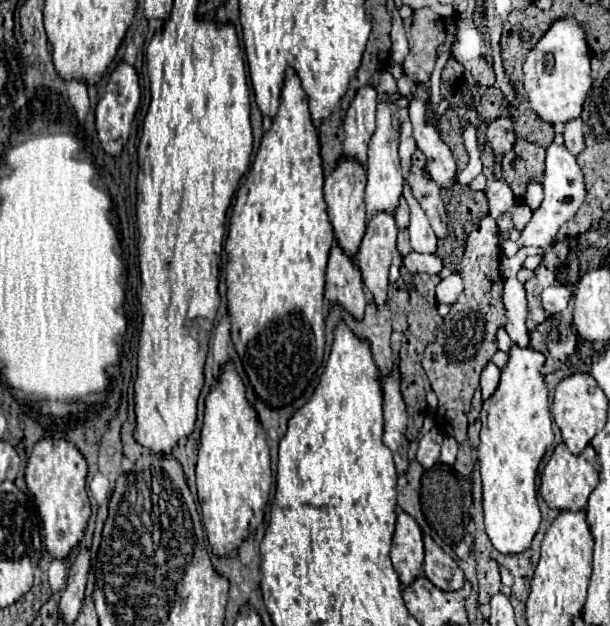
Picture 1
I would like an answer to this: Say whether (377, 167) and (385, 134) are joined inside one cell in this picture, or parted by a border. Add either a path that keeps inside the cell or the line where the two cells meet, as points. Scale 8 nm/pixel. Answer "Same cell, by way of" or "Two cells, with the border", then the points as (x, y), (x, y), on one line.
Same cell, by way of (377, 151)

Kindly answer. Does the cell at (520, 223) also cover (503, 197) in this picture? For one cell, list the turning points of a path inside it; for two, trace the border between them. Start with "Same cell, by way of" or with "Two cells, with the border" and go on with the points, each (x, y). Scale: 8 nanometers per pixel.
Two cells, with the border (513, 229), (511, 216), (517, 198)

